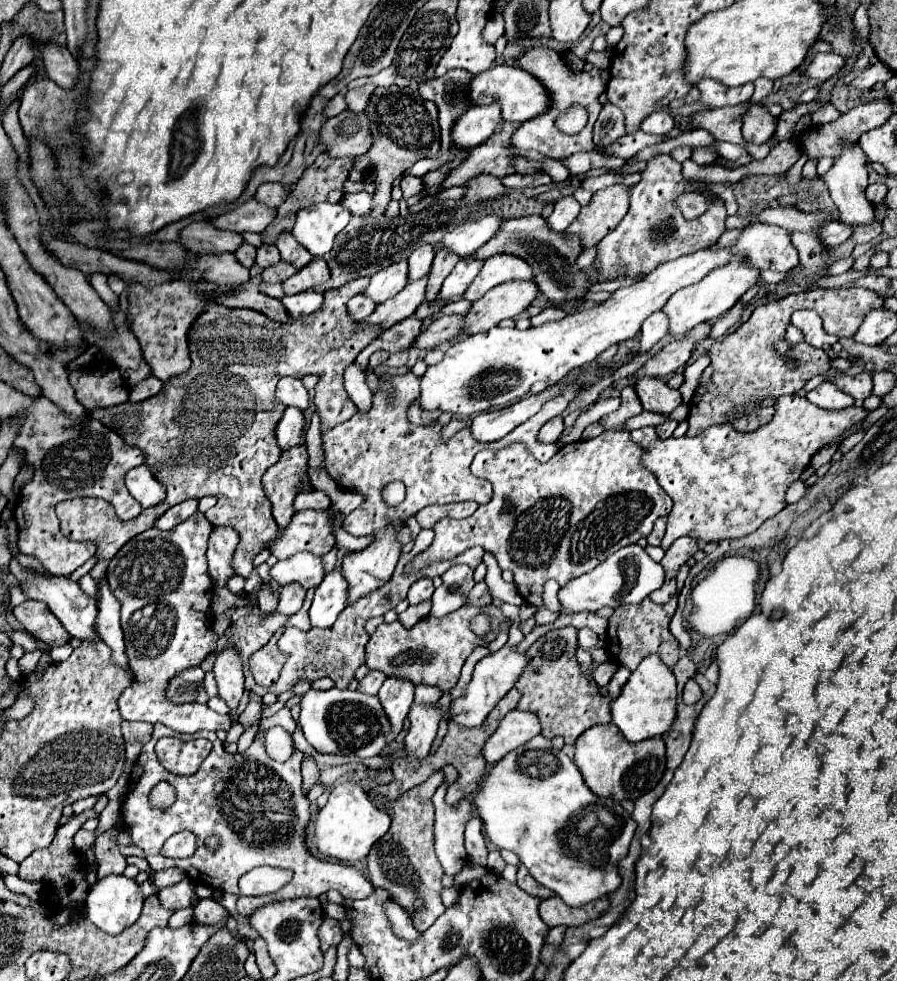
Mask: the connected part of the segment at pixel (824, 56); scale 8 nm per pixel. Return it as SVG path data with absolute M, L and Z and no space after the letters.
M818 53L814 57L814 61L810 63L806 75L820 79L820 81L828 81L844 67L844 63L846 63L844 57L840 57L836 53Z

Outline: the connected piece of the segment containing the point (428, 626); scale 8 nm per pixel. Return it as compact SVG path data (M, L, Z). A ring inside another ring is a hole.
M486 605L486 607L462 607L442 619L428 615L426 619L418 621L410 629L406 629L400 621L394 621L390 625L382 623L374 631L374 635L370 637L370 641L366 645L366 665L368 665L368 669L378 669L388 677L394 675L394 677L410 679L414 685L418 685L418 683L434 685L434 687L440 687L442 693L446 693L446 691L452 691L454 685L458 683L460 669L462 669L464 661L468 659L468 655L476 647L494 641L500 633L504 621L508 621L508 617L500 611L500 607ZM482 611L492 615L494 623L492 623L492 631L484 639L478 639L470 631L468 625L470 625L470 619Z

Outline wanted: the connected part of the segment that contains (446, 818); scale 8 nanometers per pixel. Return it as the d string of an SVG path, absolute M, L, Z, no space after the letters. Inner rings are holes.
M444 781L432 797L436 807L434 847L444 873L456 875L462 869L462 865L467 863L464 831L466 823L474 817L474 807L468 797L462 797L456 805L448 805L444 801L446 789L448 789L448 783Z

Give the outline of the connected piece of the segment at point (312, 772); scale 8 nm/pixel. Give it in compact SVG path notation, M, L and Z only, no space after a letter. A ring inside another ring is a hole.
M306 755L302 761L302 777L304 777L304 783L302 783L304 791L312 789L312 785L318 781L318 767L312 755Z

